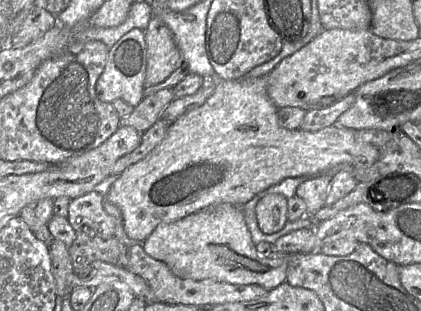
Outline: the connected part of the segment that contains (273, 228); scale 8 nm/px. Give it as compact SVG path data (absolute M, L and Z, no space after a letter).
M270 193L264 196L255 206L259 229L265 234L280 231L287 218L287 198L281 194Z

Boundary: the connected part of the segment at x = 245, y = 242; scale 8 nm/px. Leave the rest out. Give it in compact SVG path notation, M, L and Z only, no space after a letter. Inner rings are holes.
M220 203L177 221L159 224L142 242L142 247L149 256L164 262L175 276L182 279L257 284L268 291L286 281L288 254L259 255L240 206L230 203Z

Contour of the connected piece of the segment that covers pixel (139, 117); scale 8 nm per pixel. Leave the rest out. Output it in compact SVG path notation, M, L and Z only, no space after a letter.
M165 88L144 97L129 116L120 119L120 125L133 127L144 133L161 118L165 108L174 99L173 88Z

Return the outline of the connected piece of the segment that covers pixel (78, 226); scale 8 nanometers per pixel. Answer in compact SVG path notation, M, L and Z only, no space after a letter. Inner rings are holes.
M92 191L70 201L67 219L76 233L111 239L117 220L104 209L103 193Z

